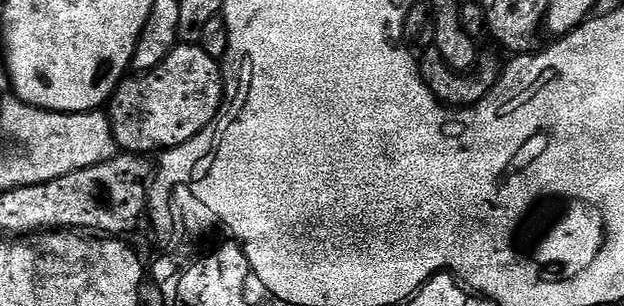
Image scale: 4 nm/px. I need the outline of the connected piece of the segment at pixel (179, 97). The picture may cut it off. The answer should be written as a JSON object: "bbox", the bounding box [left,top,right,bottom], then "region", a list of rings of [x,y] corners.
{"bbox":[106,44,223,156],"region":[[[177,44],[170,56],[149,74],[125,77],[112,93],[106,113],[116,134],[117,147],[129,154],[148,156],[151,150],[173,150],[198,136],[215,122],[223,101],[221,63],[198,44]]]}

